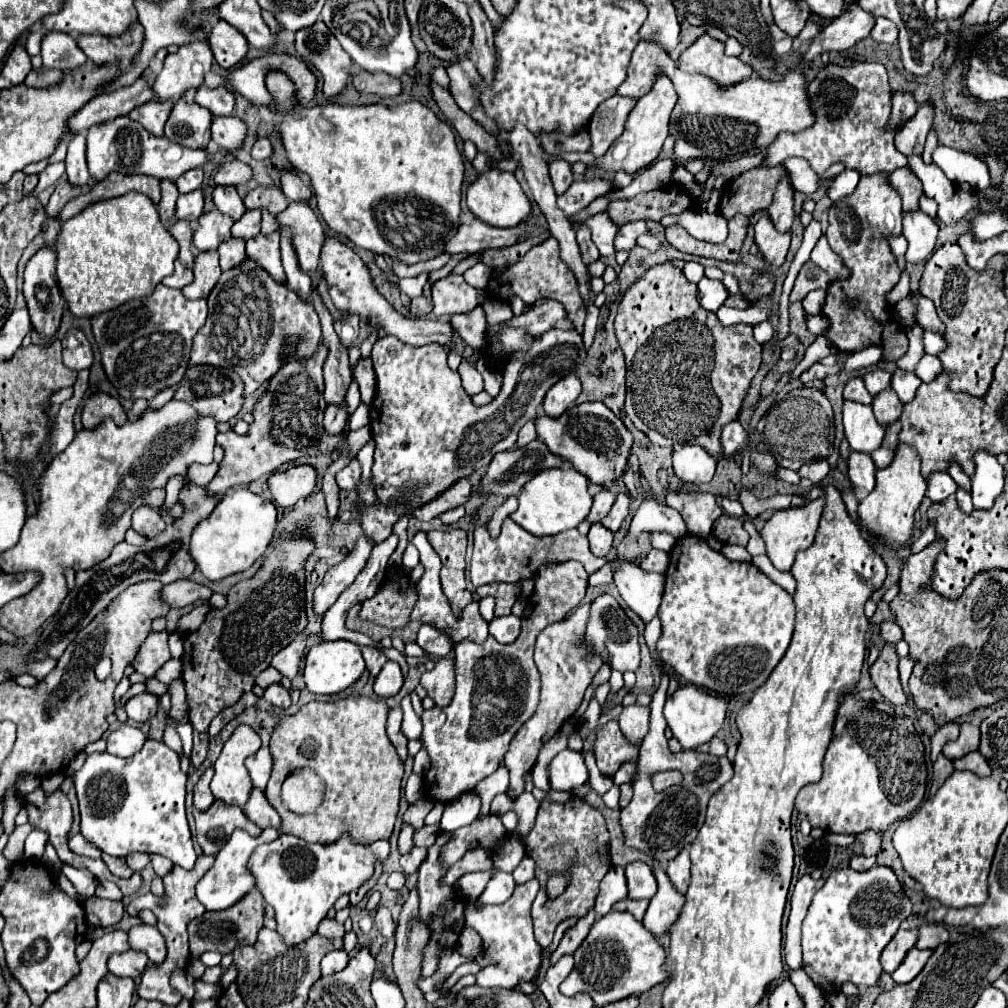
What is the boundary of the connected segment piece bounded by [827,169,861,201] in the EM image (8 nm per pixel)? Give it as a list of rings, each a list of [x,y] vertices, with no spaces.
[[[845,169],[843,173],[839,173],[839,175],[833,179],[831,187],[827,189],[829,199],[831,199],[831,201],[837,201],[837,199],[849,195],[849,193],[857,187],[859,177],[861,177],[861,175],[859,175],[857,171],[851,171],[851,169]]]

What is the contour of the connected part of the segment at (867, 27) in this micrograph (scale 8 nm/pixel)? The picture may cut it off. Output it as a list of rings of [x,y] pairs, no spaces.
[[[851,3],[847,11],[843,11],[837,19],[833,19],[813,39],[809,51],[805,53],[805,61],[813,61],[823,51],[845,51],[853,47],[857,41],[869,37],[873,25],[875,17],[863,11],[857,3]]]

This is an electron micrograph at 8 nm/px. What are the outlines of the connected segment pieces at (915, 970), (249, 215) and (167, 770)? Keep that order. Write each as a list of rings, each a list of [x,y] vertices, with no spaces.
[[[913,947],[913,949],[907,953],[905,961],[899,965],[899,969],[891,973],[893,981],[895,981],[895,983],[909,983],[909,981],[913,981],[913,979],[921,973],[921,969],[925,967],[925,963],[927,963],[927,959],[931,957],[931,953],[933,953],[933,951],[921,951],[921,949],[917,949],[917,947]]]
[[[253,209],[253,211],[245,211],[243,217],[239,221],[233,223],[231,227],[231,235],[233,237],[241,237],[241,239],[251,239],[261,231],[261,211]]]
[[[147,739],[147,743],[131,757],[115,757],[111,753],[91,753],[87,755],[81,769],[67,767],[65,773],[73,779],[79,813],[81,813],[81,835],[113,857],[125,857],[133,851],[159,853],[183,869],[191,869],[197,861],[197,853],[191,847],[191,833],[185,815],[185,781],[187,775],[179,769],[179,757],[165,743]]]

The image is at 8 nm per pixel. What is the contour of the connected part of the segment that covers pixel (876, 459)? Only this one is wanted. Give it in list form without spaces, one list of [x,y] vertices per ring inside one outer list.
[[[895,421],[895,423],[889,423],[885,427],[885,437],[883,437],[883,443],[879,449],[871,451],[871,459],[875,463],[877,469],[883,469],[887,467],[891,461],[893,461],[893,455],[895,455],[895,449],[897,449],[897,443],[899,443],[899,429],[901,429],[901,423]]]

